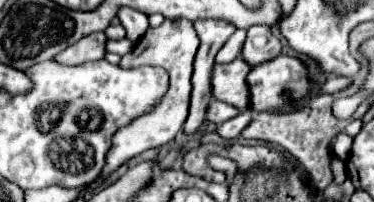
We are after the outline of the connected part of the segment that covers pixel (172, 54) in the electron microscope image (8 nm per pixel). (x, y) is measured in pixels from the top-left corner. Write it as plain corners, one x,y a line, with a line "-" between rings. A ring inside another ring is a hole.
165,19
159,27
149,27
147,33
135,43
133,51
121,59
121,67
137,67
137,65
159,65
169,73
169,91
151,111
151,115
137,117
131,125
125,125
123,131
115,131
113,145
105,157
105,167
99,177
109,177
117,167
121,167
131,157
161,147
175,139
177,131
183,127
187,113
189,113
189,97
191,97
191,73
193,73
193,59
199,47
199,37
193,29
189,19

